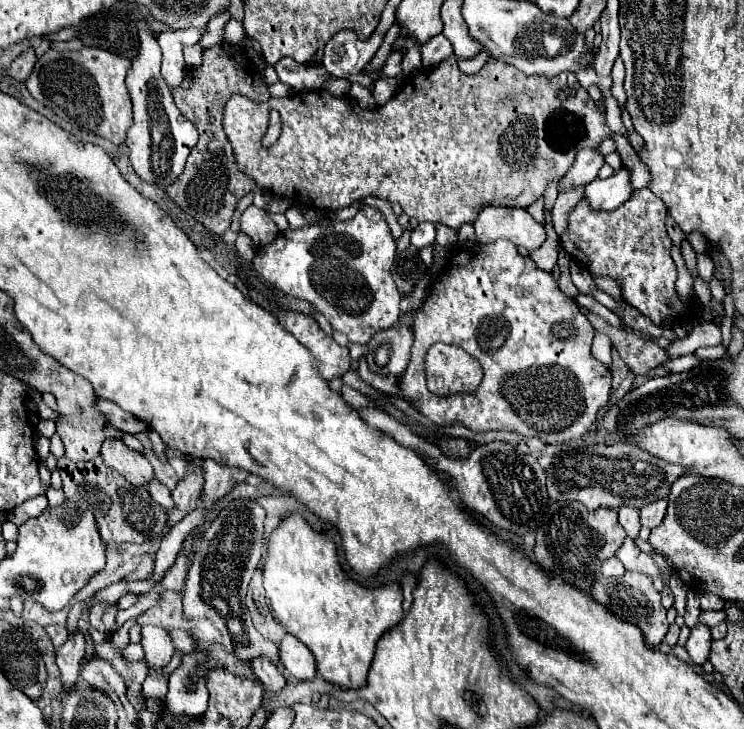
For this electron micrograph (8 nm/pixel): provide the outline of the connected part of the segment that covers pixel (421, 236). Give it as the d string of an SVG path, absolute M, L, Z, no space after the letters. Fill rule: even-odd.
M419 224L419 228L415 228L411 234L411 246L415 250L423 250L425 246L433 244L433 240L435 240L435 226L433 224Z

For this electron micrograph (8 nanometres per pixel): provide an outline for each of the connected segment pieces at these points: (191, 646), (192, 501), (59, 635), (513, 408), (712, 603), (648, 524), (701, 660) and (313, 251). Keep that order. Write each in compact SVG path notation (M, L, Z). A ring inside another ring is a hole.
M167 628L167 632L171 634L171 640L175 642L175 650L177 652L193 652L195 650L195 642L193 642L193 638L185 630Z
M195 458L195 462L189 466L189 474L171 492L175 506L167 514L169 528L173 528L179 520L183 520L189 512L193 512L197 508L197 500L199 500L201 490L203 490L203 476L201 476L199 464L201 464L201 460Z
M47 626L47 634L49 634L49 638L53 640L53 646L55 646L55 648L59 648L59 646L63 644L63 640L67 638L65 626Z
M497 240L487 246L477 244L475 250L455 246L451 262L447 274L439 276L429 300L415 314L411 362L399 380L399 396L439 428L463 424L471 432L509 430L539 438L545 444L561 444L587 434L599 408L609 402L613 374L593 356L591 344L595 330L587 316L579 312L575 300L567 298L551 274L539 270L529 256L519 256L517 248L507 240ZM435 342L461 346L479 360L483 366L483 382L475 392L443 398L427 390L425 356Z
M704 592L700 596L700 606L704 611L718 611L722 610L725 605L725 600L719 598L719 596L711 594L710 592Z
M659 500L659 502L653 502L645 508L639 510L641 512L641 524L649 530L653 530L655 526L659 526L667 514L667 500Z
M697 624L693 630L691 630L691 636L685 644L691 660L695 664L705 664L707 662L707 652L711 648L711 630L709 626L703 626L703 624Z
M363 206L351 220L327 220L299 230L279 232L275 242L259 248L253 268L285 294L307 300L331 326L353 344L367 344L375 332L393 326L399 316L401 294L391 278L395 240L385 216Z

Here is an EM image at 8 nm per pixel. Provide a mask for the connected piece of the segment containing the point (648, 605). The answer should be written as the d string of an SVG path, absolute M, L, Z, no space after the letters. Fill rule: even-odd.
M625 572L621 578L599 578L595 580L591 588L591 596L603 606L607 606L617 618L623 618L625 622L639 626L645 634L645 642L651 648L663 642L667 628L669 628L667 618L665 618L667 610L661 604L661 594L653 586L653 578L639 574L639 572Z

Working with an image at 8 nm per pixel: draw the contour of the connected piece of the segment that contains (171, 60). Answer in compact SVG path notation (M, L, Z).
M190 27L184 30L161 32L157 42L163 50L163 62L161 62L161 74L169 86L169 90L177 88L179 82L185 78L185 60L183 60L183 47L191 46L201 40L201 36L207 32L205 28Z

